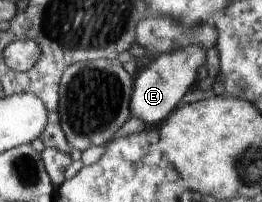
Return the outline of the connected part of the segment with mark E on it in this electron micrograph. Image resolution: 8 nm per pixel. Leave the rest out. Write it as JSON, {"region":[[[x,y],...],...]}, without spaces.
{"region":[[[200,45],[181,46],[178,51],[170,51],[157,56],[146,69],[140,71],[133,80],[130,102],[131,117],[138,117],[147,127],[158,127],[178,107],[180,99],[194,85],[198,69],[205,65],[206,49]]]}

